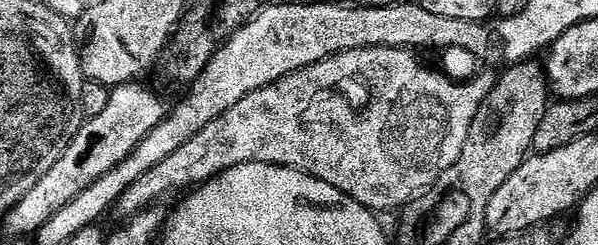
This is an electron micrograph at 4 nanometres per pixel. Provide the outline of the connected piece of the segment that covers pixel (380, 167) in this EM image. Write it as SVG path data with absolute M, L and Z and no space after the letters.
M408 49L344 51L332 55L315 65L304 67L260 91L252 91L252 95L240 99L240 103L236 103L236 107L232 107L224 115L220 115L220 119L208 123L208 127L204 127L204 131L200 131L200 135L192 135L192 139L188 139L188 143L184 143L184 147L180 147L175 153L168 155L168 159L164 159L164 163L156 163L156 167L152 167L148 171L148 175L140 175L140 179L136 179L136 183L132 183L132 187L128 187L128 191L124 191L124 195L120 195L116 213L119 213L122 219L132 218L143 209L157 206L161 202L158 200L161 197L168 196L169 193L178 193L181 189L186 189L185 191L193 190L199 185L205 185L213 177L217 177L219 173L228 171L237 165L247 165L248 163L283 165L289 169L299 169L301 173L307 173L332 187L336 187L336 191L348 195L353 201L360 203L364 208L371 211L379 211L378 209L401 210L409 205L411 201L419 200L426 190L432 188L438 182L440 175L444 175L444 171L448 171L456 163L456 159L460 159L460 151L468 139L468 131L476 119L476 111L484 103L484 99L493 89L496 80L495 74L486 73L483 77L468 82L467 85L457 85L456 82L449 81L444 74L437 73L436 70L429 69L426 65L421 65L414 57L417 56Z

